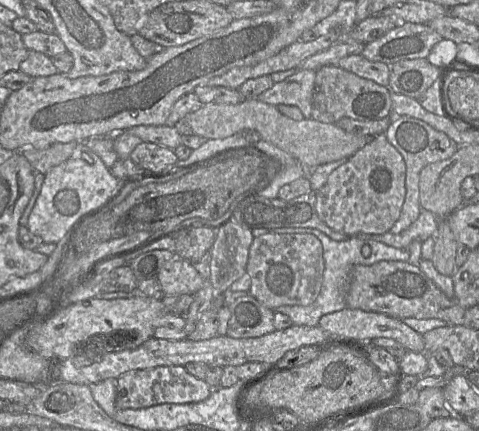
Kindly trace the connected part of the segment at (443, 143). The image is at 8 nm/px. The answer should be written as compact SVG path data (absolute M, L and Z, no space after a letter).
M406 115L391 116L391 123L386 131L388 141L403 156L406 165L406 195L401 209L399 219L391 227L392 234L399 234L411 226L421 213L420 197L419 197L419 180L421 170L428 164L442 161L450 158L458 150L458 144L445 133L434 129L426 122Z

